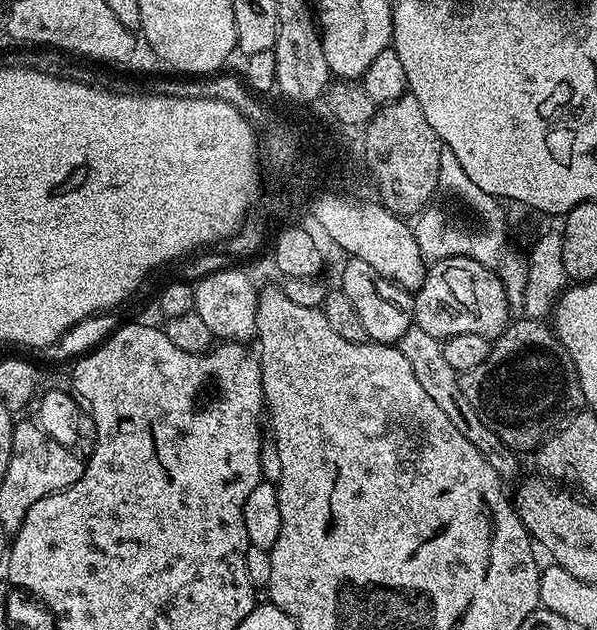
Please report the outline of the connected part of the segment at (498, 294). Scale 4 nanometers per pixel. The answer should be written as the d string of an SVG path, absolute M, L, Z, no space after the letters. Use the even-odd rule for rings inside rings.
M470 258L433 261L427 267L424 283L415 291L412 303L415 326L441 340L463 334L495 340L510 325L508 312L510 305L499 275Z

